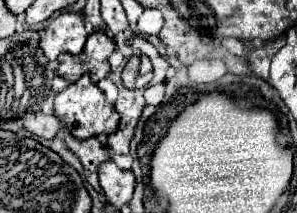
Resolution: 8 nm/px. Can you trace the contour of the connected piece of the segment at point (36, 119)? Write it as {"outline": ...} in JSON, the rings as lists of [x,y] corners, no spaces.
{"outline":[[[37,112],[37,114],[29,114],[23,118],[23,126],[25,130],[29,130],[33,136],[39,136],[39,138],[55,138],[57,130],[59,130],[59,120],[55,116],[47,116],[43,112]]]}

